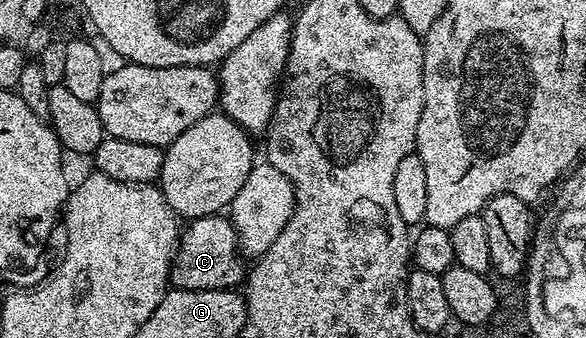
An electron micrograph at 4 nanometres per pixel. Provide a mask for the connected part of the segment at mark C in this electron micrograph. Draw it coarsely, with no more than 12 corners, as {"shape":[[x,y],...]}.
{"shape":[[227,215],[187,221],[170,280],[186,290],[245,283]]}

